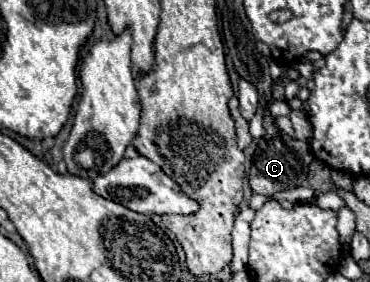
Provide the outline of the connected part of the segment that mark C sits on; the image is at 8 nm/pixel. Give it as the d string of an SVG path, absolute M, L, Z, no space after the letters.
M273 119L273 121L275 126L275 128L271 128L271 132L273 132L273 134L267 134L267 136L265 136L265 138L263 138L261 142L257 142L257 150L255 150L255 156L253 156L253 166L251 166L251 172L249 172L249 184L251 184L251 188L253 188L253 192L257 192L257 194L263 194L263 196L267 196L267 198L269 198L269 196L273 196L273 194L277 194L277 192L281 192L281 190L293 190L293 188L299 188L299 186L303 186L303 184L307 182L307 172L309 172L309 164L311 164L311 162L313 162L313 158L315 158L315 156L313 156L313 150L311 150L311 146L309 146L307 142L301 142L301 140L297 140L297 138L291 138L291 136L287 136L287 134L285 134L283 130L279 130L277 125L275 124L275 119Z

